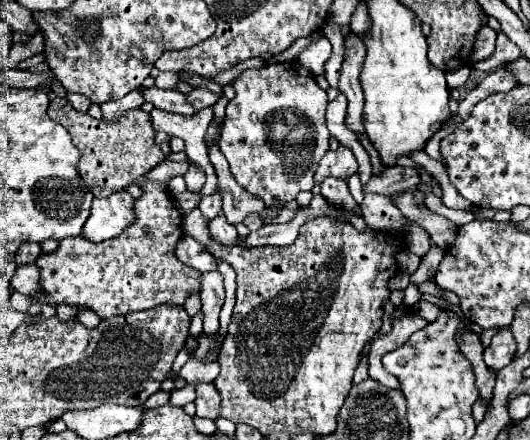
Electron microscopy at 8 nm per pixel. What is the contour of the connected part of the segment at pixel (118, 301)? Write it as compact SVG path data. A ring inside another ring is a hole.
M164 159L158 167L140 177L140 185L144 181L158 183L142 185L144 195L136 199L136 223L114 239L92 243L80 235L68 237L60 241L54 253L42 253L40 243L22 243L16 253L16 263L26 265L36 261L40 269L42 293L38 293L34 299L54 307L60 303L84 307L94 311L100 319L152 309L162 303L184 305L184 299L190 293L200 291L200 273L182 265L174 255L176 241L182 237L182 217L180 211L176 211L174 199L166 191L166 185L162 183L168 183L176 175L184 175L188 167L190 165L186 161L172 163Z

